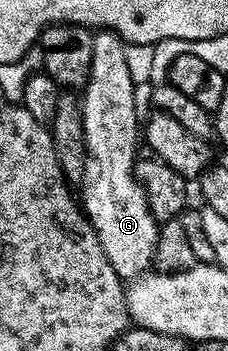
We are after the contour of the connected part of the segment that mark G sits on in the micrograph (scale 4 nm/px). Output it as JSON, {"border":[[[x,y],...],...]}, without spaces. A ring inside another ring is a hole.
{"border":[[[112,30],[98,31],[92,37],[91,43],[93,64],[89,80],[81,90],[83,142],[87,145],[87,159],[81,179],[81,209],[97,232],[101,248],[105,248],[105,256],[109,264],[113,264],[117,276],[124,280],[134,280],[152,269],[160,230],[160,223],[155,221],[155,213],[151,210],[147,192],[135,178],[135,163],[141,154],[141,118],[139,122],[139,106],[135,103],[137,87],[133,76],[129,76],[129,67],[125,61],[128,43]]]}

